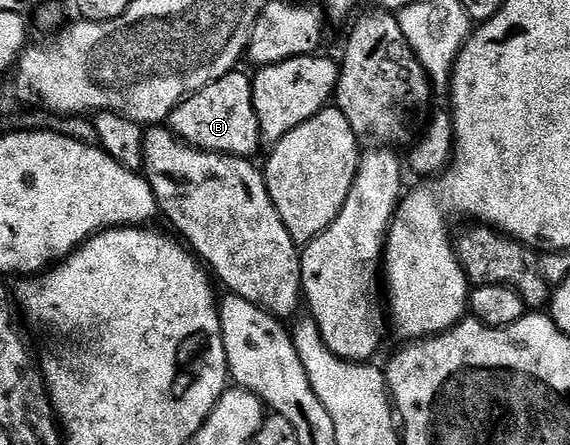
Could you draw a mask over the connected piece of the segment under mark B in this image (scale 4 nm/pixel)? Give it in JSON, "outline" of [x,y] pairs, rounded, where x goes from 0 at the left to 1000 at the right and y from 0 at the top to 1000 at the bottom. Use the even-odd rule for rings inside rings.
{"outline":[[[412,157],[339,207],[328,225],[319,225],[305,240],[295,285],[314,315],[360,342],[444,353],[444,342],[460,324],[460,303],[442,229],[440,173],[430,171],[425,157]]]}

